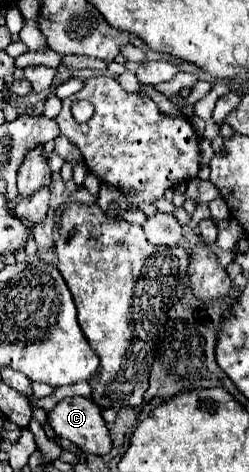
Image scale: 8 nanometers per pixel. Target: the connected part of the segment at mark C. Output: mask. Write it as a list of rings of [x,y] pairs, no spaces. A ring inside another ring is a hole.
[[[69,396],[59,400],[47,414],[47,422],[59,438],[73,442],[85,454],[105,456],[111,450],[111,436],[101,410],[89,398]]]

